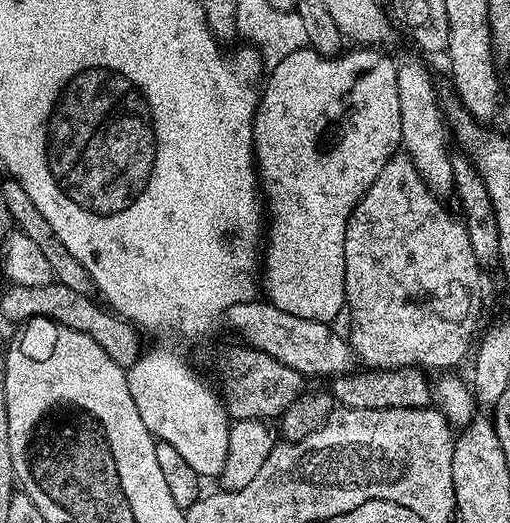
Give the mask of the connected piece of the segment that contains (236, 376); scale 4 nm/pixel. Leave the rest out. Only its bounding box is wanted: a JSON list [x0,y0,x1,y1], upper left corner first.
[214,344,305,420]

